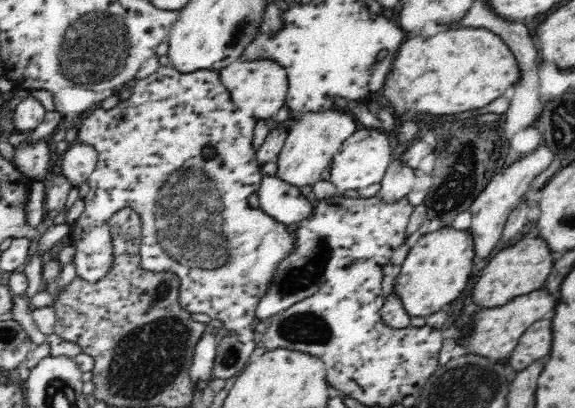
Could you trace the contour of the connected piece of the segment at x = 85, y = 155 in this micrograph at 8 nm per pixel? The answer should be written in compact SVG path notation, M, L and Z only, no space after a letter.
M77 142L71 144L62 156L62 172L59 174L68 177L70 185L74 187L87 182L87 178L94 172L98 151L90 145Z

